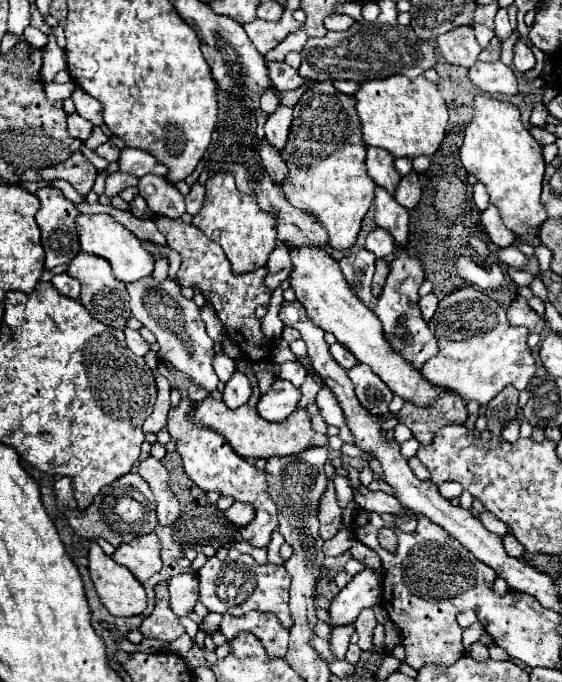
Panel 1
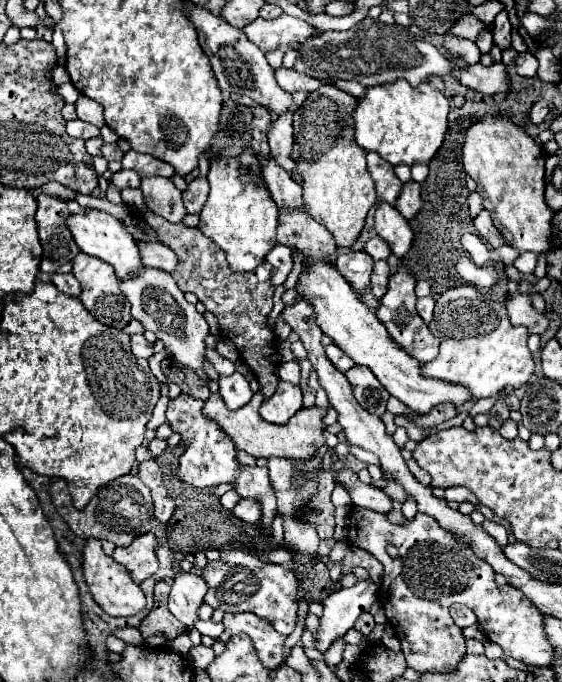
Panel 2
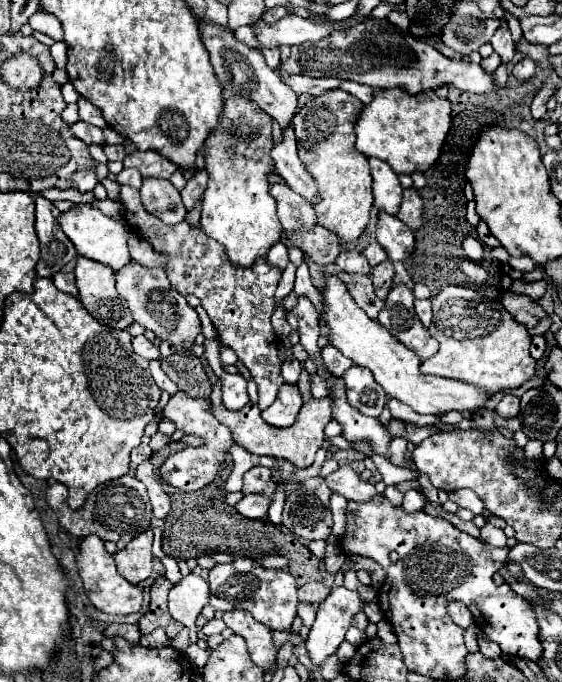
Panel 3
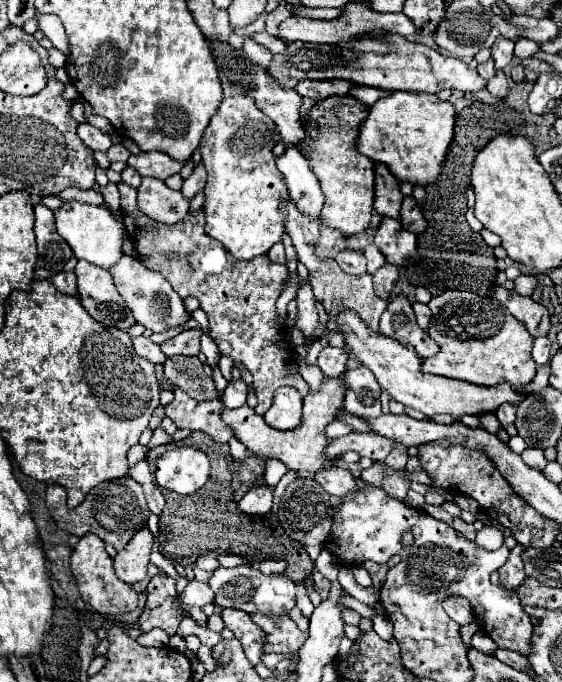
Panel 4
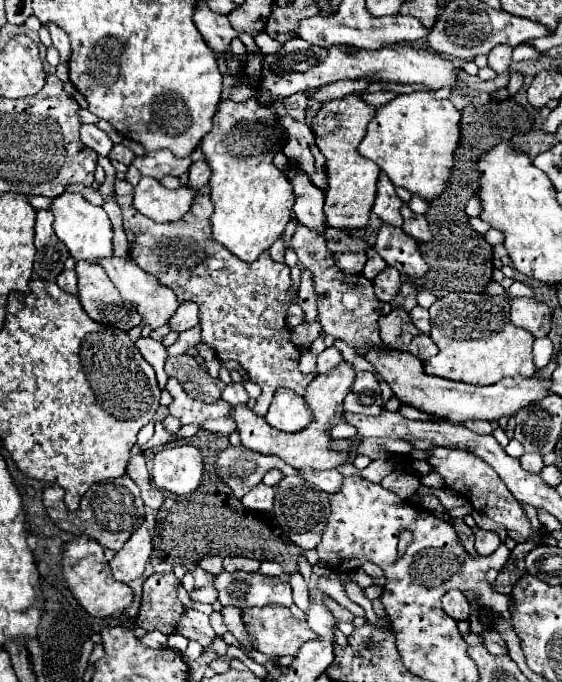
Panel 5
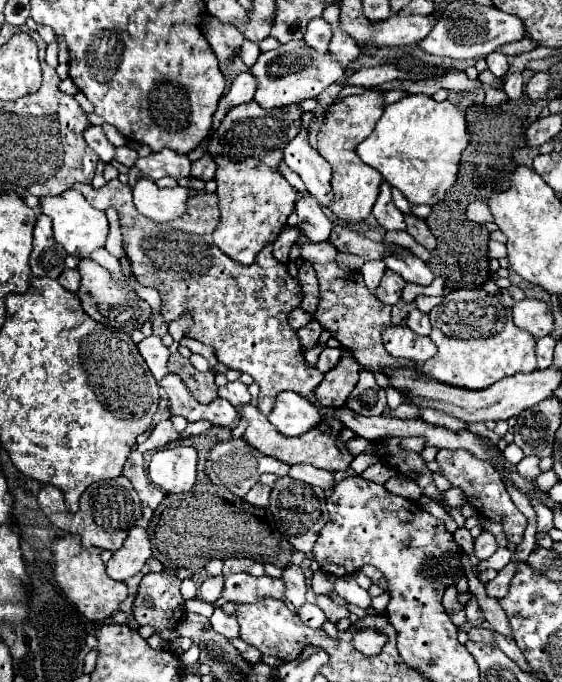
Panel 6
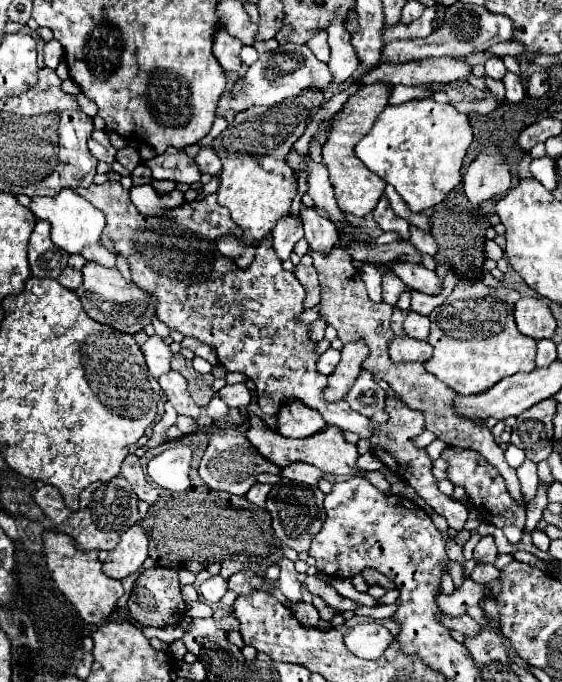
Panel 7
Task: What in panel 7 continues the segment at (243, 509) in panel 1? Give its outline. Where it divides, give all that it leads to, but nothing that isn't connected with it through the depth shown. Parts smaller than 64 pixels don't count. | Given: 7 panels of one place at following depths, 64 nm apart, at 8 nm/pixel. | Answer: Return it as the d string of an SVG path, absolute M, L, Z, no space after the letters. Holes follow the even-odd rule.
M258 482L258 484L254 484L254 486L248 490L246 498L248 498L252 504L256 504L256 506L264 506L270 488L272 488L270 484L260 484L260 482Z

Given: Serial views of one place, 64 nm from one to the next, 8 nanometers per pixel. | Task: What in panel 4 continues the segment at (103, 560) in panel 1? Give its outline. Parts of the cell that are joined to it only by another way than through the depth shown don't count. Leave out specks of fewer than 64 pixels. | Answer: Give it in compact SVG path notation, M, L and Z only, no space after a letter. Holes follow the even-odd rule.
M86 534L80 538L70 562L82 600L88 602L98 614L126 614L138 608L138 592L114 574L114 560L106 554L104 542L96 538L96 534Z

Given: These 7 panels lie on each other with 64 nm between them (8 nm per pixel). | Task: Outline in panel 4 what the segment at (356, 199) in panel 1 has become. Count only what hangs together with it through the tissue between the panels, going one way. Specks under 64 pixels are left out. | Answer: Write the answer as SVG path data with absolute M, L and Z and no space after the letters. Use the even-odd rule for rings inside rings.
M348 94L328 96L328 100L316 102L302 118L302 128L306 134L302 154L306 156L314 176L320 180L322 192L326 196L320 222L328 228L344 232L344 236L356 236L370 226L370 212L374 202L374 162L356 152L358 126L366 116L368 106Z

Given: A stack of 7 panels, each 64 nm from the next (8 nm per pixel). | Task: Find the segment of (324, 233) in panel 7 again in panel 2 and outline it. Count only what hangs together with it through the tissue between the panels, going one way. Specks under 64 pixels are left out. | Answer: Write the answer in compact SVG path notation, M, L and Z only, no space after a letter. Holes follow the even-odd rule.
M284 112L284 116L278 116L276 120L270 122L268 144L276 162L298 182L300 178L294 170L294 160L290 158L292 144L294 144L292 142L292 112Z

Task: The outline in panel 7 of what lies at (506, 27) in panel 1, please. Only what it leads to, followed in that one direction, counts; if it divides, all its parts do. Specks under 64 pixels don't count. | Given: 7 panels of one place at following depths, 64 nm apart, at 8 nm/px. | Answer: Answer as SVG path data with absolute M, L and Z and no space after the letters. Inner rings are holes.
M490 56L486 60L486 74L496 78L496 80L502 80L504 74L506 74L506 66L502 62L502 58L496 58L496 56Z

